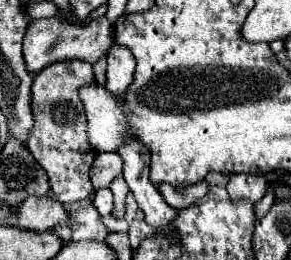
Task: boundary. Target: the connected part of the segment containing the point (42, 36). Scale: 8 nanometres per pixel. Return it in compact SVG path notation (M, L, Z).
M63 17L33 19L23 37L23 59L25 59L27 71L33 75L43 67L57 63L61 59L81 59L81 61L95 63L103 53L109 51L111 43L113 43L113 27L105 17L97 17L85 27L73 25Z

